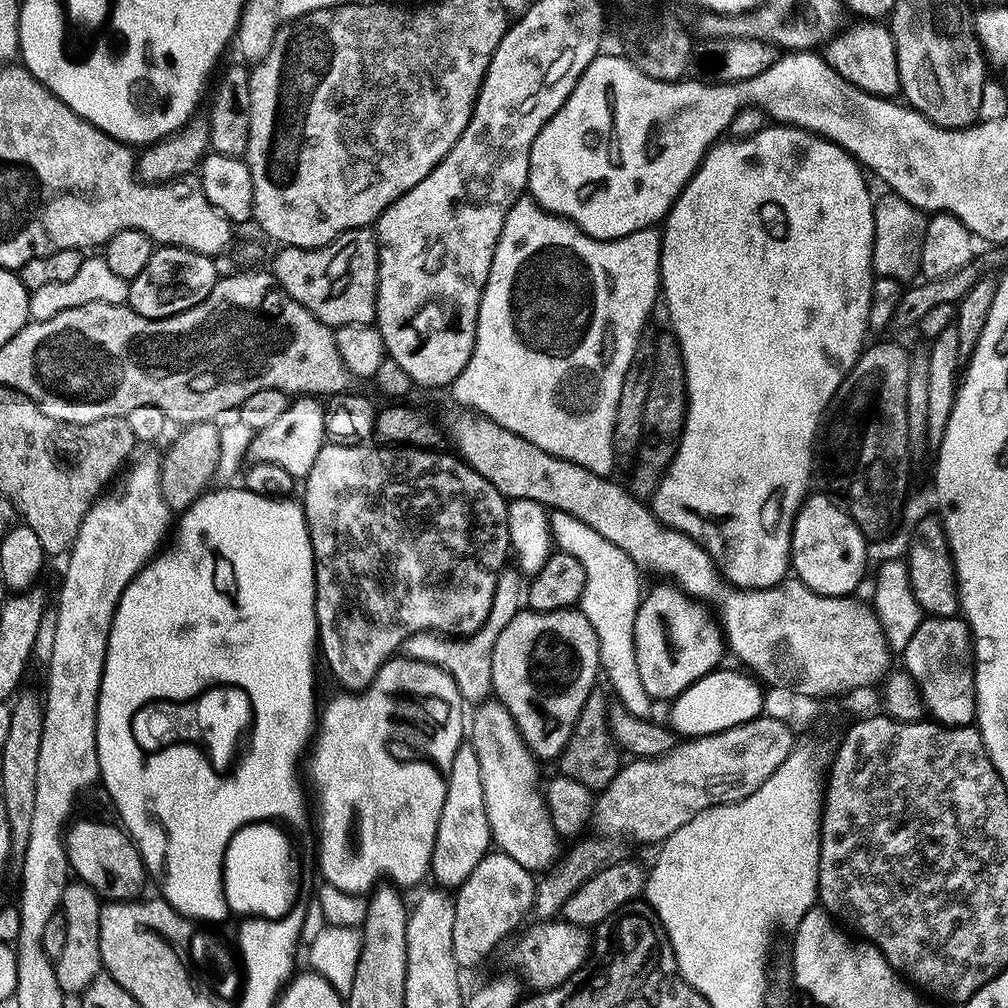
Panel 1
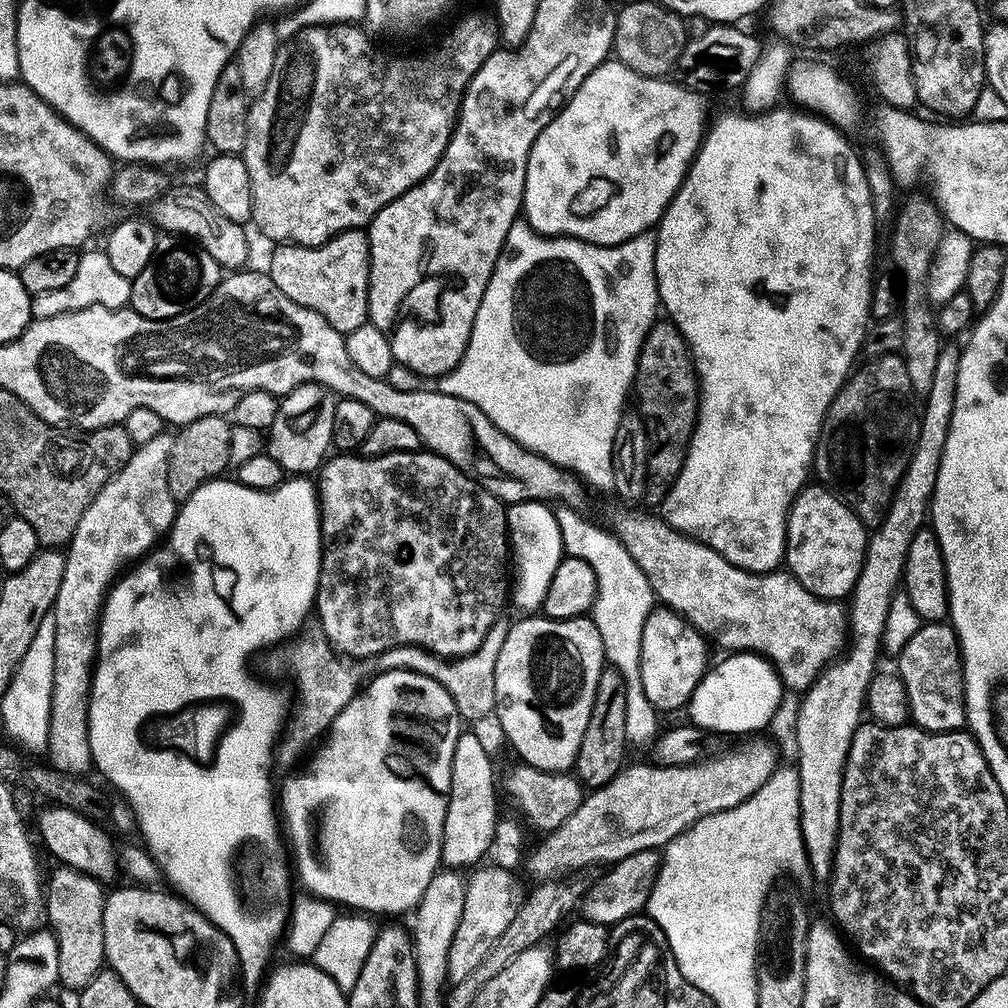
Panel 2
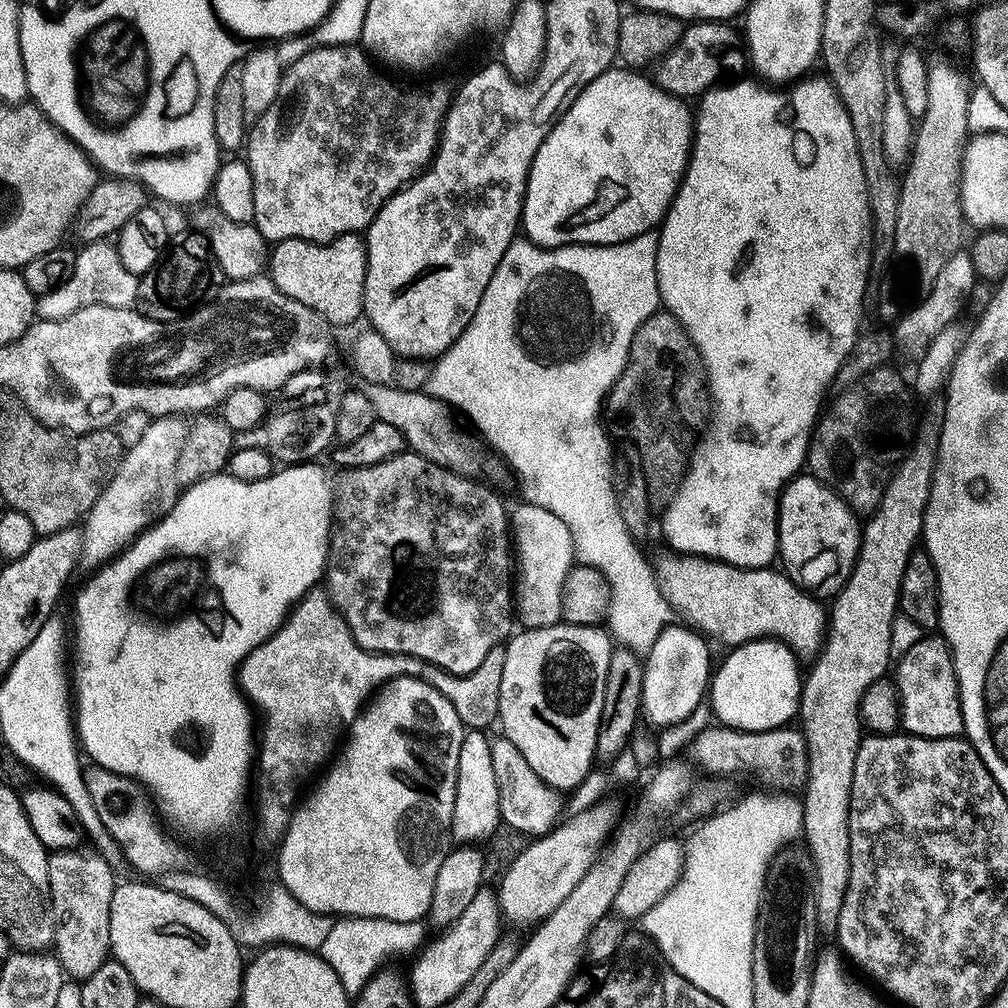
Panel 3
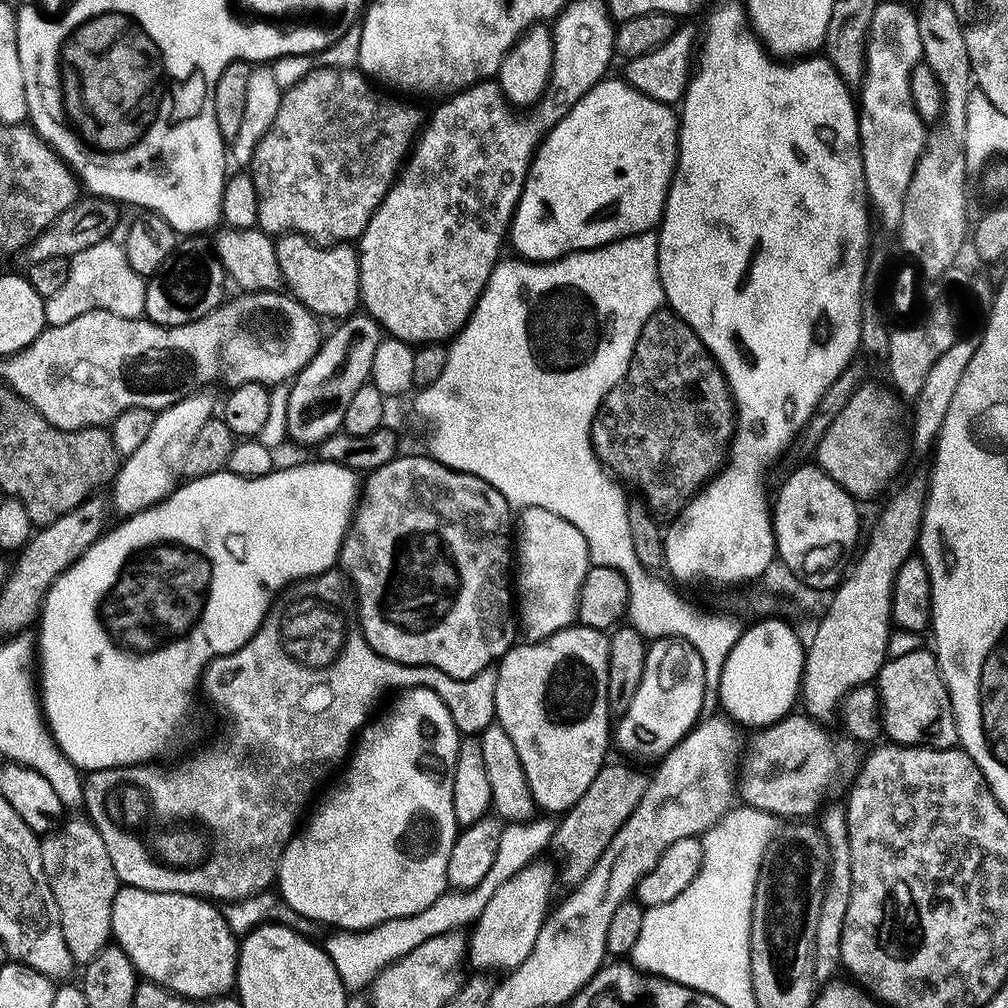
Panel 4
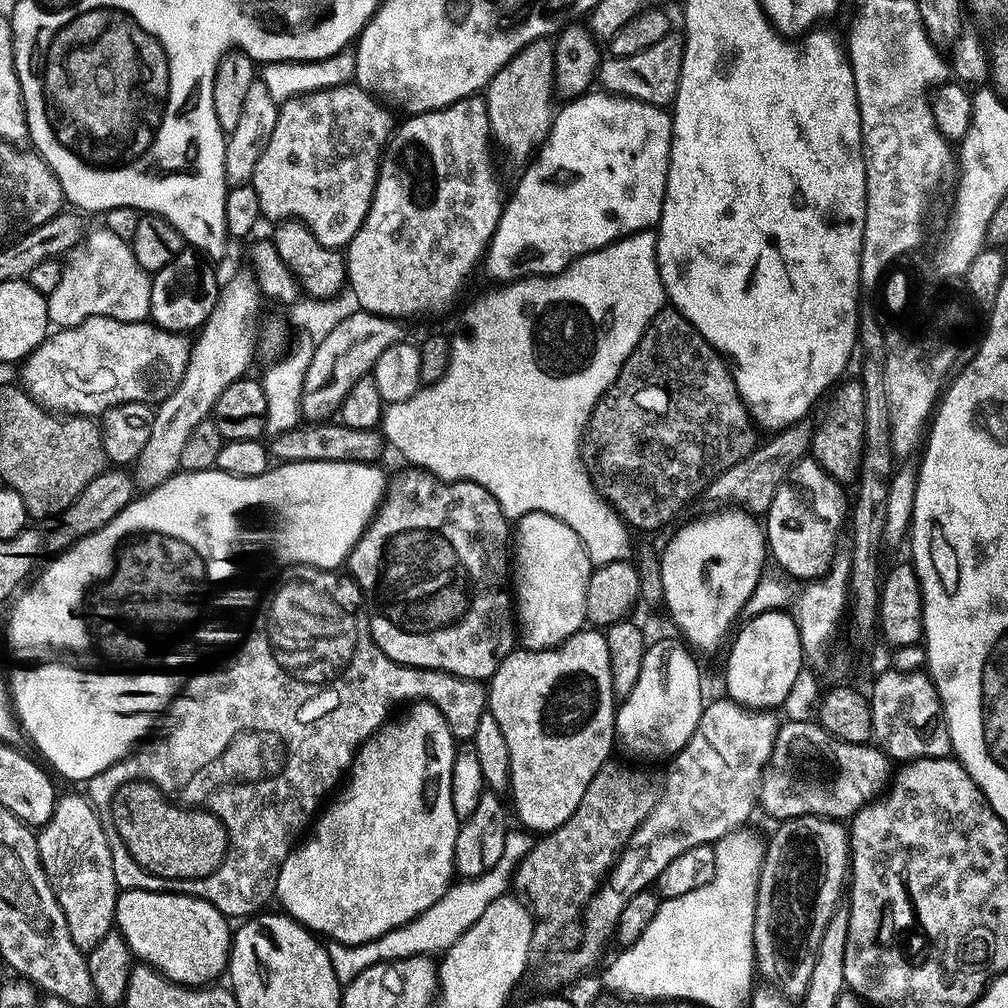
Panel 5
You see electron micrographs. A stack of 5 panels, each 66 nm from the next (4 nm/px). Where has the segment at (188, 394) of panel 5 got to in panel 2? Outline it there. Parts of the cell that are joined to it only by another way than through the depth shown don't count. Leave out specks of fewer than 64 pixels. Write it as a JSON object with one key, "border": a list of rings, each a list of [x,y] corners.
{"border":[[[162,434],[139,445],[126,466],[122,466],[119,474],[106,482],[94,502],[90,502],[86,514],[82,514],[82,522],[78,522],[66,545],[62,586],[58,586],[58,598],[52,607],[57,625],[46,756],[52,759],[48,759],[52,768],[70,777],[83,777],[84,771],[93,767],[88,737],[88,699],[92,693],[98,625],[105,599],[121,573],[153,551],[158,544],[156,539],[163,537],[176,521],[178,501],[170,490],[168,477],[172,439],[171,435]]]}

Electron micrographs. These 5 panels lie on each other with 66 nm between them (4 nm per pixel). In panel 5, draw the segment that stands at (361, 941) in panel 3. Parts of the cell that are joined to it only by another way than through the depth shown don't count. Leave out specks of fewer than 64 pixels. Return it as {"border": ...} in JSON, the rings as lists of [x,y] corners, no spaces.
{"border":[[[509,830],[506,834],[506,846],[502,849],[502,858],[498,858],[498,866],[475,878],[457,879],[448,887],[446,894],[442,894],[442,898],[438,898],[438,902],[430,906],[430,910],[426,910],[410,923],[390,930],[365,944],[329,943],[328,957],[341,985],[351,982],[358,973],[366,970],[366,966],[374,966],[383,960],[405,960],[411,956],[442,954],[454,942],[458,942],[458,938],[462,938],[462,934],[466,934],[466,930],[470,930],[470,926],[474,926],[474,922],[478,922],[478,918],[486,914],[486,906],[490,906],[490,902],[509,891],[517,866],[526,858],[534,843],[533,837],[527,831],[519,831]]]}

